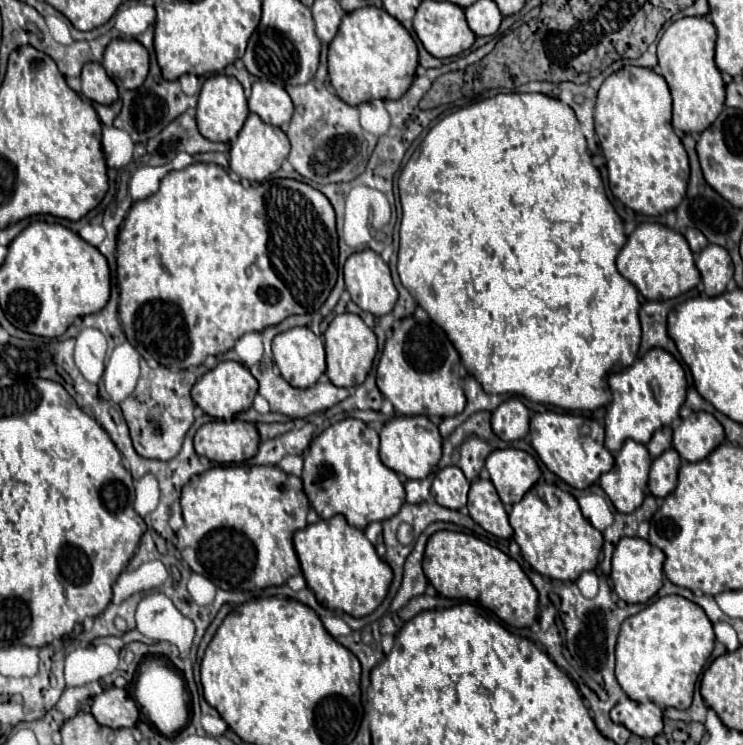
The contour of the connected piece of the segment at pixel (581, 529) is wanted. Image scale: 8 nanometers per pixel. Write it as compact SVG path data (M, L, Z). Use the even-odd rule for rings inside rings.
M533 485L509 513L513 539L523 559L543 577L557 581L575 581L581 573L593 571L599 563L603 535L581 513L577 501L557 485Z

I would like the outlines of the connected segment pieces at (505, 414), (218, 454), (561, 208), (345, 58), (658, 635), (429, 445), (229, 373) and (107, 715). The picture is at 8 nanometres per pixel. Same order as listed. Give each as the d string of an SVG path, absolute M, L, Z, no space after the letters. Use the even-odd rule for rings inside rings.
M511 397L493 411L491 427L493 433L503 441L521 439L529 431L529 409L517 397Z
M241 419L225 423L225 421L209 421L195 433L193 439L195 451L201 457L207 457L213 463L243 463L257 453L259 447L259 433L253 423L245 423Z
M499 93L491 99L479 101L457 113L441 119L423 139L399 177L399 195L403 207L403 221L399 229L399 277L403 287L427 311L427 315L449 335L457 347L465 369L489 393L517 393L535 403L551 403L571 411L593 411L611 401L607 385L609 371L621 363L629 367L637 359L641 327L639 327L639 293L615 267L615 257L625 245L623 221L609 203L601 173L593 167L591 155L581 133L575 113L559 99L541 93Z
M363 7L343 17L329 45L329 81L339 99L361 105L373 99L401 99L415 79L417 45L409 31L387 11Z
M665 595L621 625L615 649L615 676L629 699L687 709L695 683L713 651L713 625L705 611L681 595Z
M393 417L381 429L381 447L379 455L383 465L393 469L407 479L425 479L431 473L431 467L441 459L441 435L435 423L429 417Z
M221 361L215 369L207 371L191 389L193 401L211 417L231 421L235 415L247 411L257 395L257 379L247 367L237 361Z
M109 687L99 693L91 703L91 713L99 725L121 729L121 727L135 727L139 719L137 703L127 695L125 689Z

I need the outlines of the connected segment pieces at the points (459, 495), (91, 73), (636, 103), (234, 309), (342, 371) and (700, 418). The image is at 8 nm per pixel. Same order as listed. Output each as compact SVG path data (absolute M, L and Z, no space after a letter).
M445 467L441 469L433 479L433 497L441 507L449 509L461 509L467 503L469 493L469 481L465 479L463 471L459 467Z
M87 63L81 73L81 95L101 105L113 105L119 99L117 85L99 63Z
M623 67L609 75L603 81L595 103L595 133L605 157L611 193L619 201L623 201L635 213L649 217L673 211L681 203L689 181L687 153L671 127L671 95L665 79L659 73L643 67Z
M193 163L193 167L185 167L181 171L169 171L161 179L161 187L155 195L135 201L129 215L123 221L123 227L117 237L117 285L119 285L119 317L123 323L123 331L127 341L139 351L139 355L147 361L157 361L163 367L171 369L189 369L199 367L205 357L219 355L233 349L235 341L249 331L263 331L287 319L289 315L305 315L315 313L337 279L337 233L335 233L335 211L329 199L313 189L307 183L295 179L269 179L257 187L245 189L239 181L233 181L227 171L213 163Z
M343 313L335 315L325 331L325 351L327 351L327 375L333 385L353 389L361 385L367 373L373 367L373 359L377 355L377 337L375 333L363 323L359 315Z
M707 411L691 413L673 429L673 449L685 461L705 459L723 439L721 423Z

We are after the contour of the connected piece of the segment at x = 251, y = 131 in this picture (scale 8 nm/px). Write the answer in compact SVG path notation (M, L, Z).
M251 113L247 117L235 145L229 151L229 169L249 181L265 181L271 173L275 173L281 167L281 163L287 159L287 155L289 155L287 135L279 127L267 125L255 113Z

